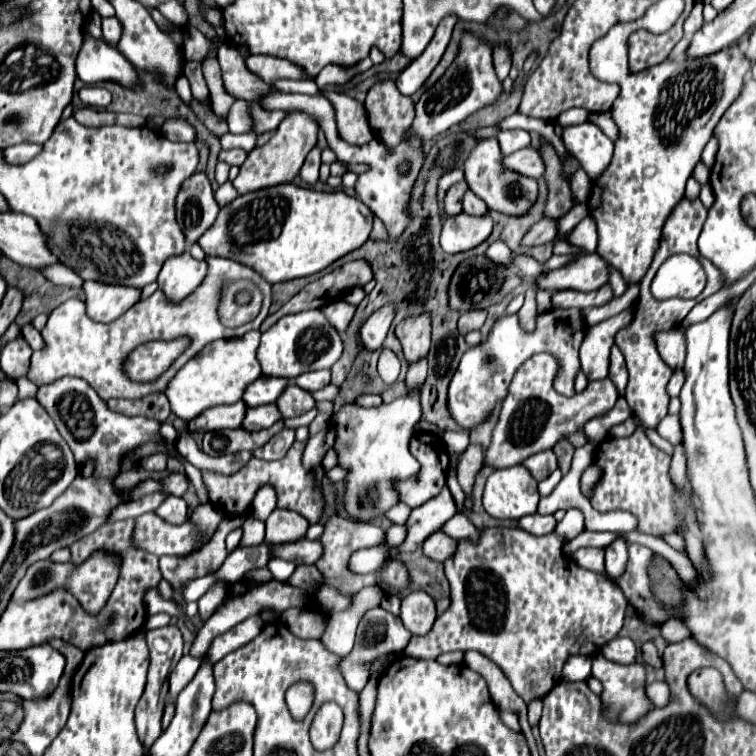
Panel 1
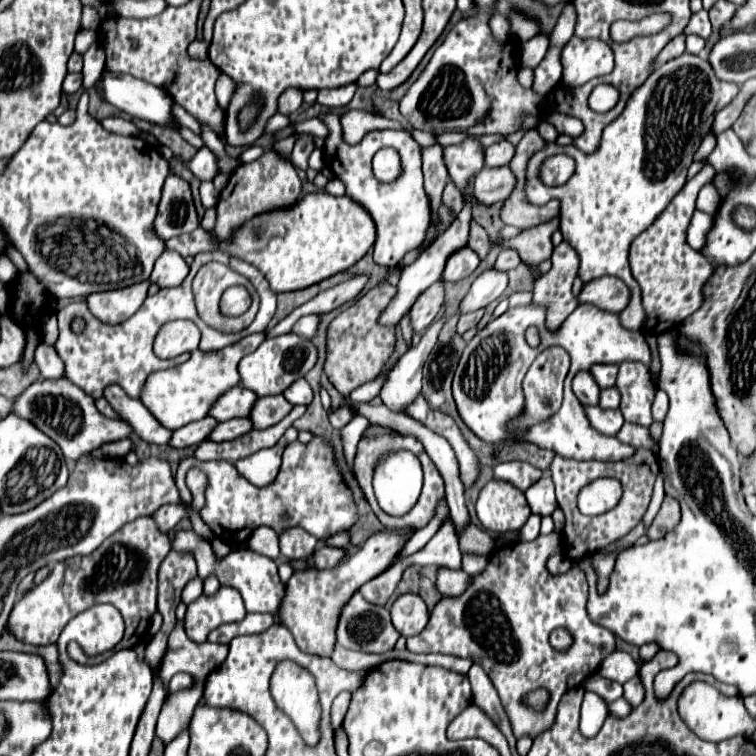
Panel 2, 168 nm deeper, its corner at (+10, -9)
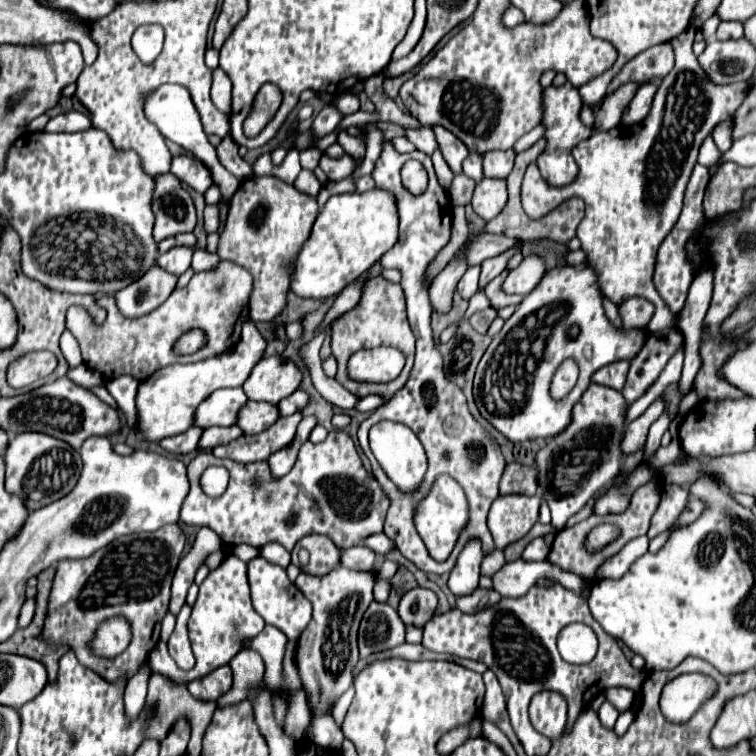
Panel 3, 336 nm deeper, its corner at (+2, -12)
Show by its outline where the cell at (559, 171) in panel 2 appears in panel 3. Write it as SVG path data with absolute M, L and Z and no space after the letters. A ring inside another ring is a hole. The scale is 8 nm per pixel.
M566 82L562 86L548 86L542 92L543 114L540 124L544 126L544 138L546 138L546 148L537 159L537 165L542 176L552 184L552 186L566 186L578 176L579 168L572 158L572 148L586 140L592 134L592 128L584 126L580 120L580 108L582 108L582 98L578 90Z

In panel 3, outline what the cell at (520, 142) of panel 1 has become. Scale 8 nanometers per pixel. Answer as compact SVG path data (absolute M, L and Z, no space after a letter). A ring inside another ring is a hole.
M492 150L484 154L484 176L486 178L506 178L514 166L514 150Z

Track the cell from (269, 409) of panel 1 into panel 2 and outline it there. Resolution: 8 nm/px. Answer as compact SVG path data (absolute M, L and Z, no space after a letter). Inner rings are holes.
M250 417L230 419L230 421L224 421L224 423L218 423L218 427L210 433L208 439L212 439L212 441L230 441L230 439L236 439L236 437L242 437L242 435L250 433L252 429L254 427L252 427Z

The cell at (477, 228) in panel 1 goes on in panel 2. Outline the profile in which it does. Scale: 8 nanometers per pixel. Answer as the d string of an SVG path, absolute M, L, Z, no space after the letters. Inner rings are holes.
M466 245L466 249L458 249L458 253L454 253L454 257L446 259L442 277L446 281L458 281L458 279L470 275L478 267L478 263L480 263L478 253L474 253L474 249L470 249Z

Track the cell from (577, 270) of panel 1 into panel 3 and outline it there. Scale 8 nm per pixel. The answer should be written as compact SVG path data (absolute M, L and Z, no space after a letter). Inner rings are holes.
M630 298L624 304L620 304L618 312L624 320L624 328L646 330L646 324L650 324L654 314L654 304L646 298Z

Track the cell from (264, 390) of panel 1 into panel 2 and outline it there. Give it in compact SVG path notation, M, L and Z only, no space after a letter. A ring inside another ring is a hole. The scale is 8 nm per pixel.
M238 385L230 391L226 391L210 409L210 415L218 421L228 421L234 417L248 417L250 409L254 407L254 393L250 393L250 389Z

